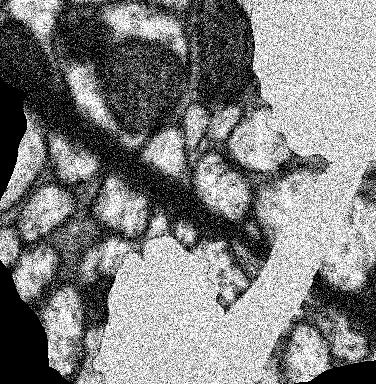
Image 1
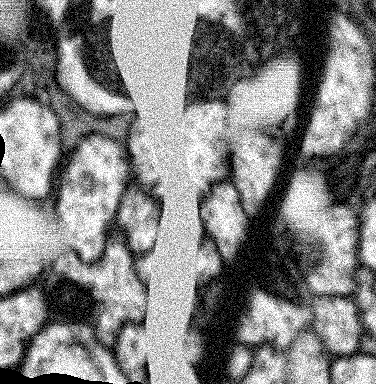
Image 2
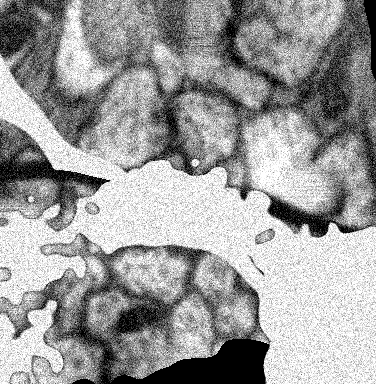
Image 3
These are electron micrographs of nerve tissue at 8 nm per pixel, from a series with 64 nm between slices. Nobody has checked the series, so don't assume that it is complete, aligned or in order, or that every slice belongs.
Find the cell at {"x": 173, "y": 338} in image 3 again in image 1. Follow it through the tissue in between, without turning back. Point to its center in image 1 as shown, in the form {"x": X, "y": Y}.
{"x": 309, "y": 365}

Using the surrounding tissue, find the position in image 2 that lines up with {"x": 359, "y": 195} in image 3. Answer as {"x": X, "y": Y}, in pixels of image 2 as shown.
{"x": 337, "y": 258}

